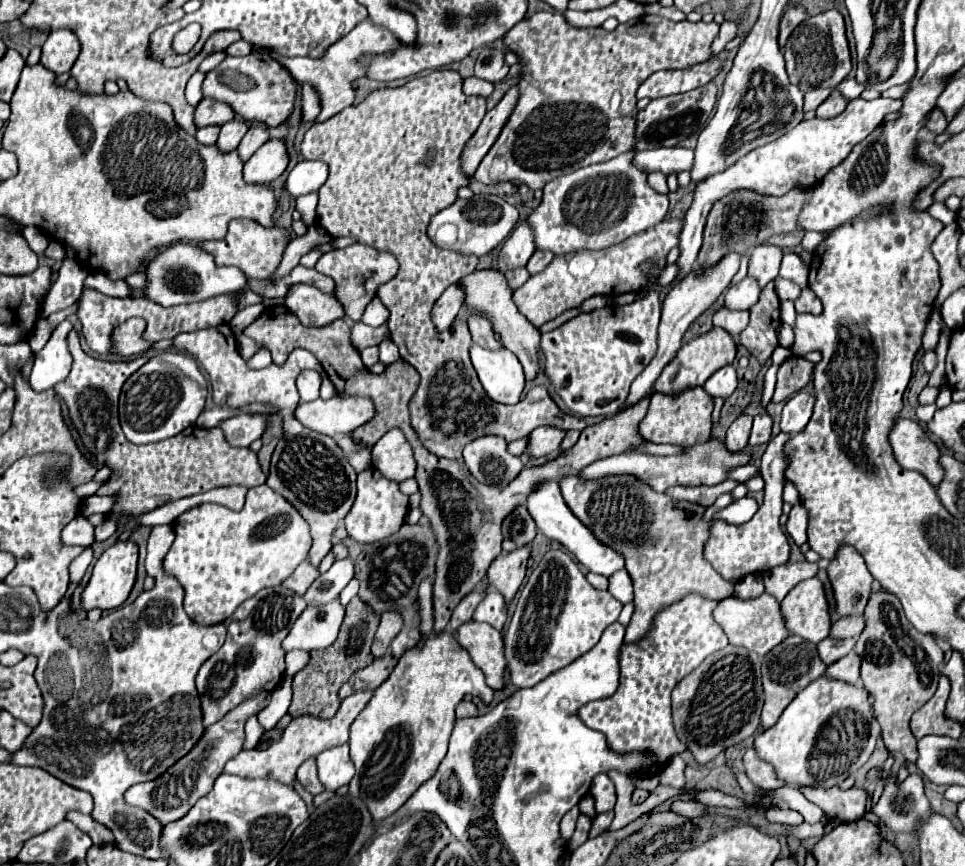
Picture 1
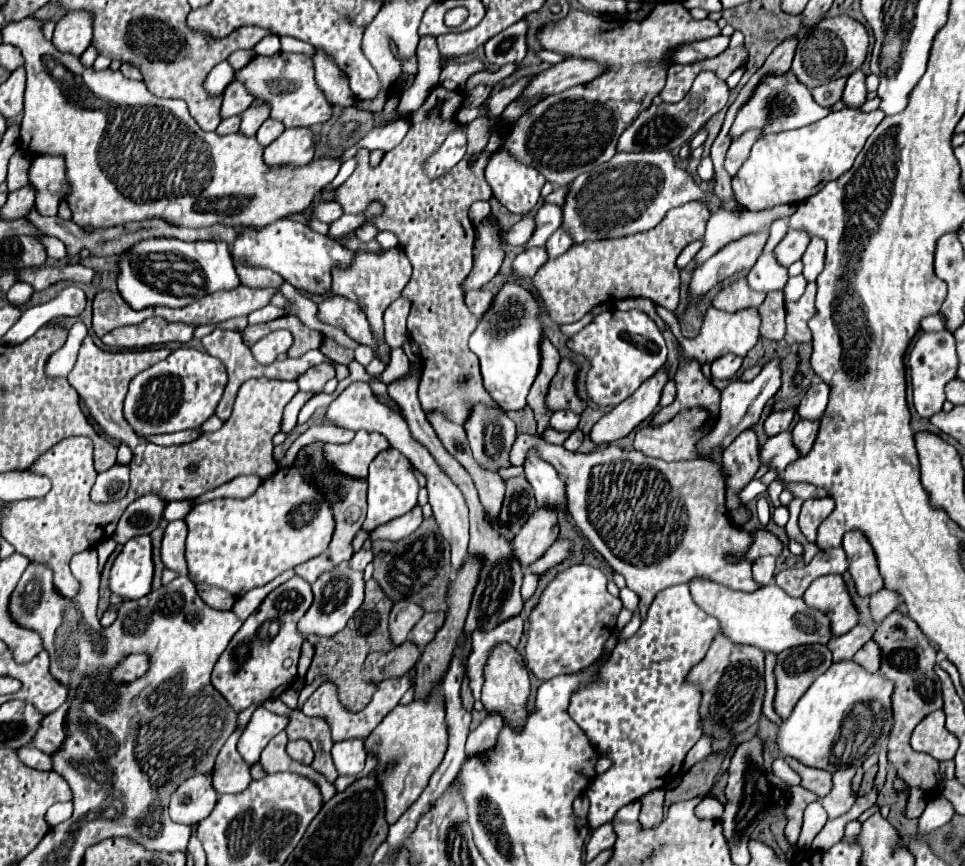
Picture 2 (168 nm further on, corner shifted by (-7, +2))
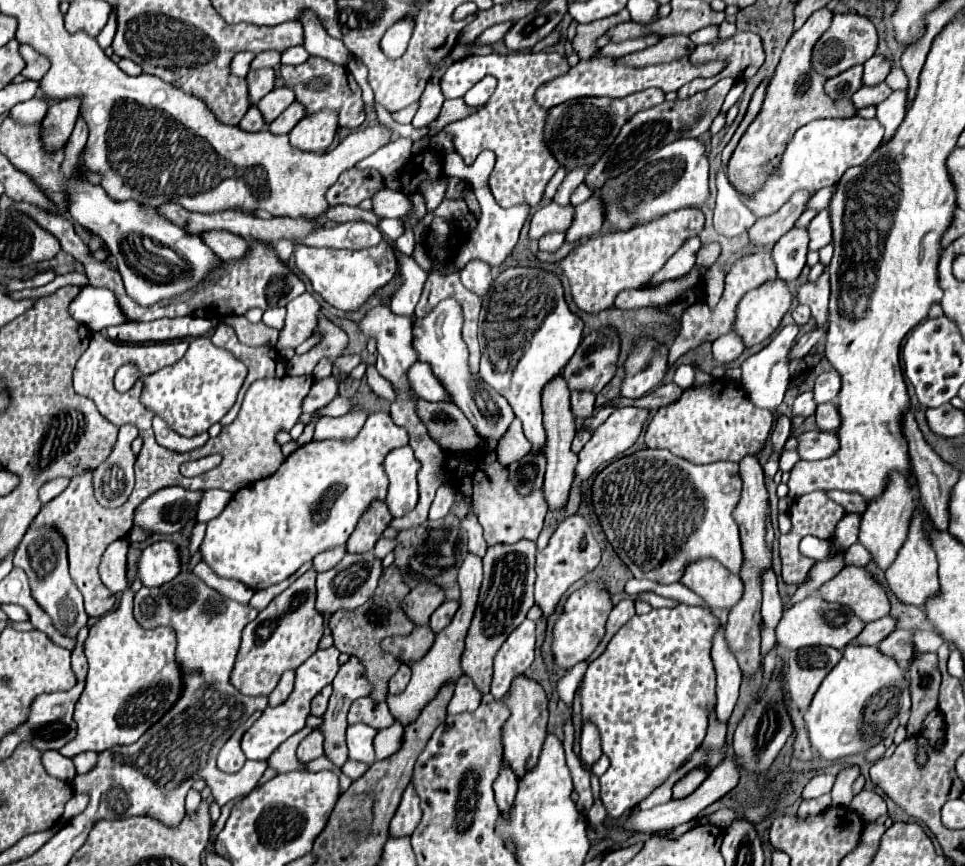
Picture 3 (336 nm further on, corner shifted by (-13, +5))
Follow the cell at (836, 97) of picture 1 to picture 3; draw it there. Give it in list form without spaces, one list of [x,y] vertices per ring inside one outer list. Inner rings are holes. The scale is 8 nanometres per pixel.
[[[882,53],[872,55],[864,63],[864,77],[862,77],[864,85],[878,85],[878,83],[882,83],[888,77],[890,69],[892,69],[892,65],[890,65],[890,61]]]

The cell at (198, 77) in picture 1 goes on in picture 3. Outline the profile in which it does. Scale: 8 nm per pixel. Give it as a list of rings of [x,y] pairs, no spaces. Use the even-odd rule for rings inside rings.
[[[238,53],[232,61],[232,73],[238,77],[246,77],[250,71],[250,63],[256,55],[254,53]]]

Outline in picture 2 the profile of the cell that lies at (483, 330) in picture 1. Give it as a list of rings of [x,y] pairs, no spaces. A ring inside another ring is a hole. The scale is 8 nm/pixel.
[[[474,290],[472,294],[466,294],[466,304],[478,320],[482,320],[484,314],[490,310],[492,300],[494,300],[494,294],[488,290]]]

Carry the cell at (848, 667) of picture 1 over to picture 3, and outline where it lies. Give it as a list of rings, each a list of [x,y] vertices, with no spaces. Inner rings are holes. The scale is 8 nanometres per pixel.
[[[896,629],[894,633],[890,633],[880,645],[878,649],[890,657],[894,657],[898,663],[910,663],[914,657],[914,635],[916,631],[906,631],[906,629]]]

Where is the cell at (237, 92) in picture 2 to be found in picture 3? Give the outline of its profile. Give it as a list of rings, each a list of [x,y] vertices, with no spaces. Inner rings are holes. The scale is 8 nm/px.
[[[254,69],[248,73],[248,87],[250,87],[250,101],[256,105],[266,93],[270,93],[276,85],[276,71],[274,69]]]

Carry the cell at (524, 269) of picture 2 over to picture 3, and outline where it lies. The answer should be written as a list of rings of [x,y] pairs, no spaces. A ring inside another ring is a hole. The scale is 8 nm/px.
[[[554,231],[554,233],[546,233],[546,235],[542,235],[540,237],[540,249],[542,251],[556,251],[562,243],[564,243],[564,233],[558,233],[558,231]]]

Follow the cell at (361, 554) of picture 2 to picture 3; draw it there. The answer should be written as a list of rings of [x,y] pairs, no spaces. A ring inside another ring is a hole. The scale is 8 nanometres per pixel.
[[[382,537],[382,539],[376,543],[376,547],[374,547],[374,555],[378,555],[380,559],[384,559],[390,551],[394,551],[394,547],[396,547],[396,539],[386,539],[386,537]]]

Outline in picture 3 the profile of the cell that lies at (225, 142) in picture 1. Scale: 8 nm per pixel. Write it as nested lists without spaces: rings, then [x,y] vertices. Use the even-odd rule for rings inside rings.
[[[276,87],[272,89],[268,95],[264,95],[258,101],[258,109],[262,111],[262,115],[266,117],[266,121],[274,121],[290,103],[294,103],[294,91],[290,87]]]

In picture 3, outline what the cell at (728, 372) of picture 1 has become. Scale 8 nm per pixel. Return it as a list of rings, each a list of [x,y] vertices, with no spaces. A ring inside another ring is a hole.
[[[736,333],[722,335],[722,337],[718,337],[718,339],[712,343],[714,359],[716,359],[720,365],[734,361],[742,351],[744,351],[744,343],[742,343],[742,339],[740,339]]]

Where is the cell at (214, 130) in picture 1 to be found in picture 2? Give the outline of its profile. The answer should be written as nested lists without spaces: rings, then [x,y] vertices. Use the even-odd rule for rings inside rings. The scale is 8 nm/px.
[[[240,116],[226,118],[226,120],[222,120],[222,122],[218,124],[218,128],[216,128],[216,134],[220,134],[220,136],[232,134],[232,132],[236,132],[236,130],[238,130],[238,124],[240,124]]]

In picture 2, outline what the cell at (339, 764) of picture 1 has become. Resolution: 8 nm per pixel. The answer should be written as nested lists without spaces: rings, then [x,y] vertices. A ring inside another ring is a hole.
[[[362,740],[336,742],[332,746],[332,760],[340,776],[358,776],[366,762]]]

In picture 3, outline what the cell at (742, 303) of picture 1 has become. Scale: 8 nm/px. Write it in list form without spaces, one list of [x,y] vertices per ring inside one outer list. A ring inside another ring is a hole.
[[[794,227],[782,239],[778,239],[778,243],[772,249],[772,257],[780,279],[792,283],[800,275],[802,267],[806,265],[808,241],[810,237],[806,227]]]

